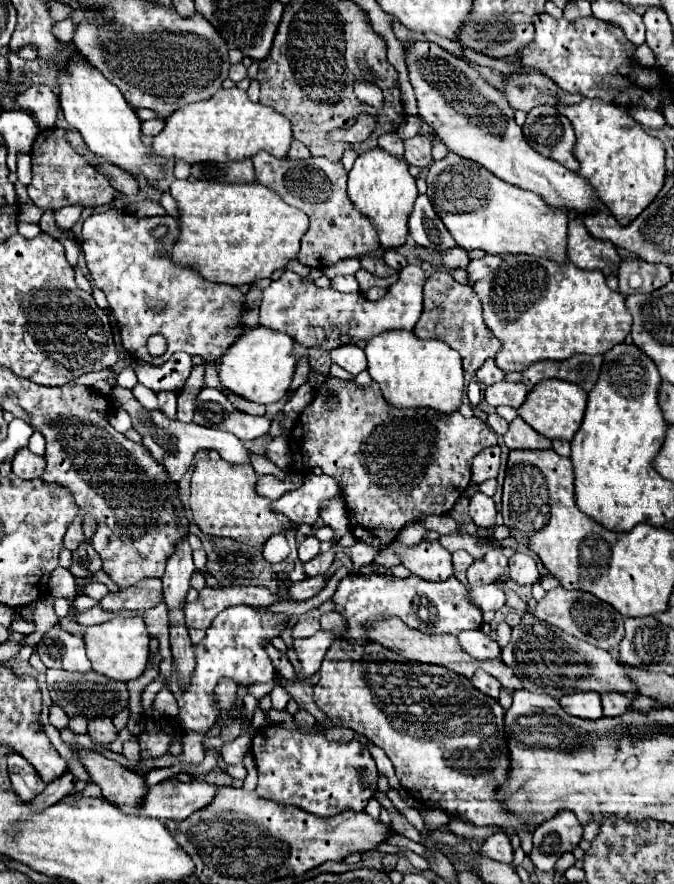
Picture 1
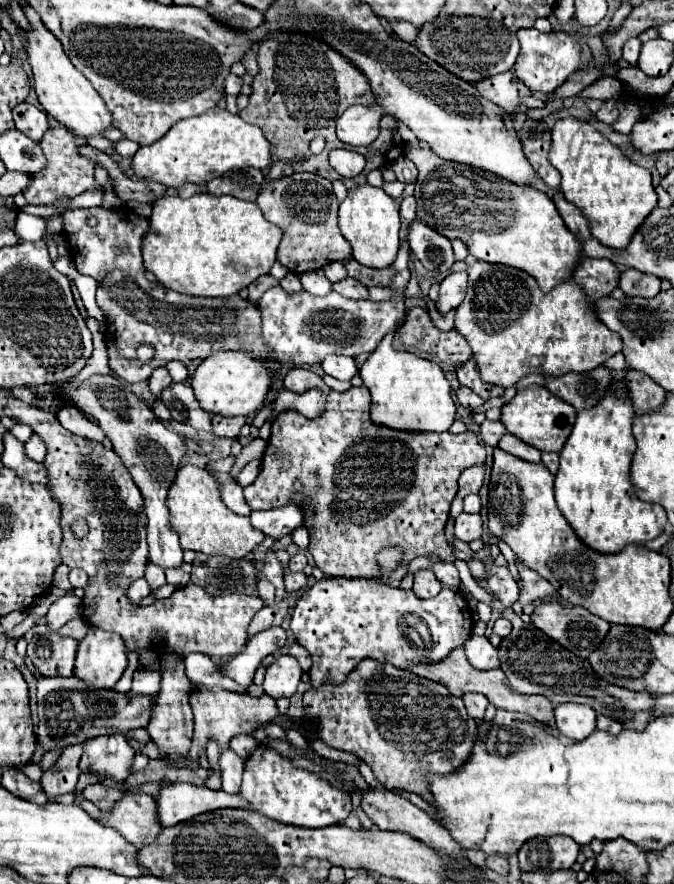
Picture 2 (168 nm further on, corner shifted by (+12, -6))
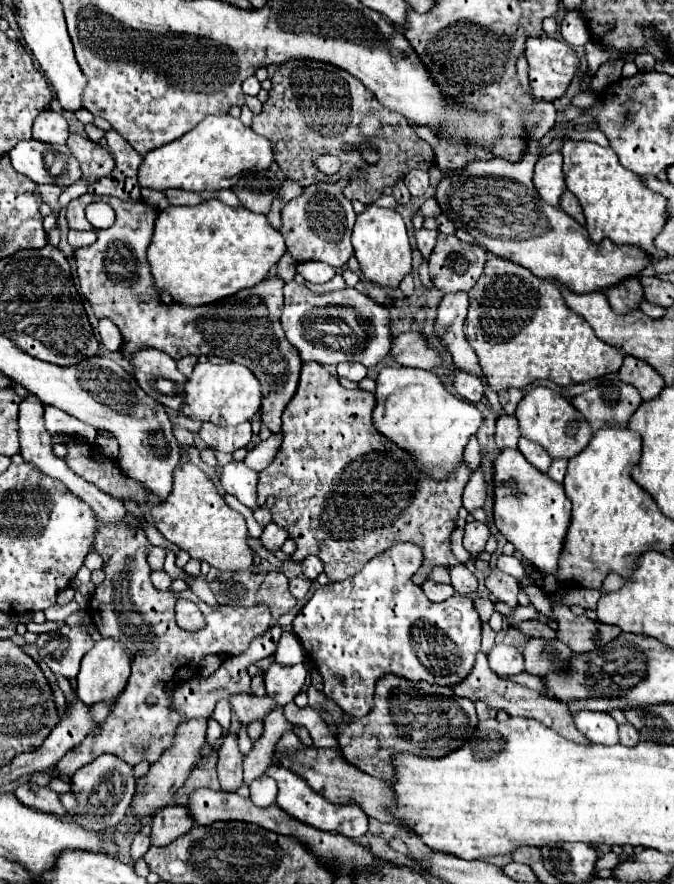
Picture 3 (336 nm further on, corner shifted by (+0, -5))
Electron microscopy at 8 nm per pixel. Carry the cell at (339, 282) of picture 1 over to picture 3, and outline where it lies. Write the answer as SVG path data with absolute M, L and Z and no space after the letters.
M304 261L298 265L298 273L310 283L326 283L334 277L334 267L320 261Z

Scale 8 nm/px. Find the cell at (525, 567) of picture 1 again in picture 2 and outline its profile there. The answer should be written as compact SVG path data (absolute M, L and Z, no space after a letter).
M490 566L486 572L488 578L488 588L490 592L504 604L512 606L518 600L518 582L508 570L508 566Z

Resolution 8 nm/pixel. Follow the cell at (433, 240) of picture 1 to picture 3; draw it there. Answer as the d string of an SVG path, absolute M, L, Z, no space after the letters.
M438 235L438 243L430 255L430 279L436 289L442 293L454 293L454 291L464 291L468 293L478 277L484 271L484 263L488 259L488 251L482 245L476 243L464 243L456 235Z

